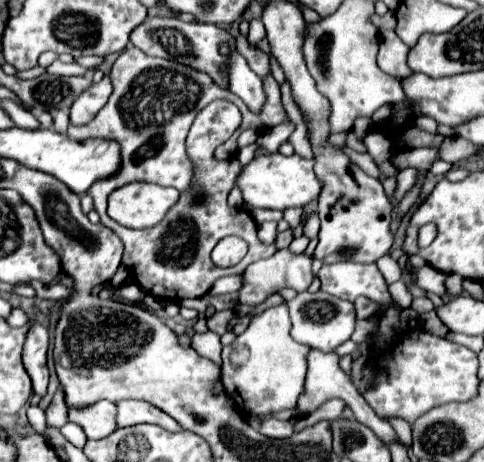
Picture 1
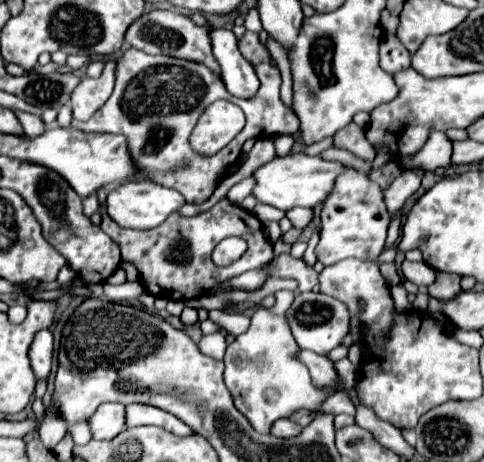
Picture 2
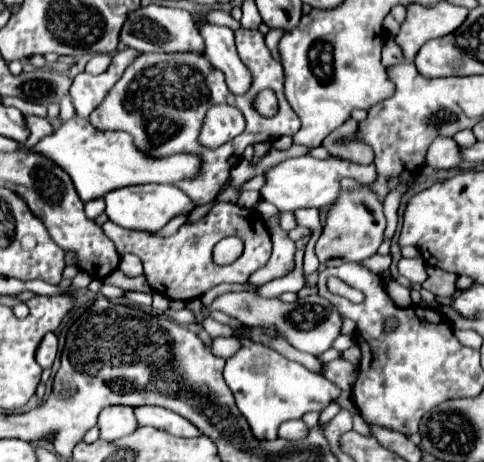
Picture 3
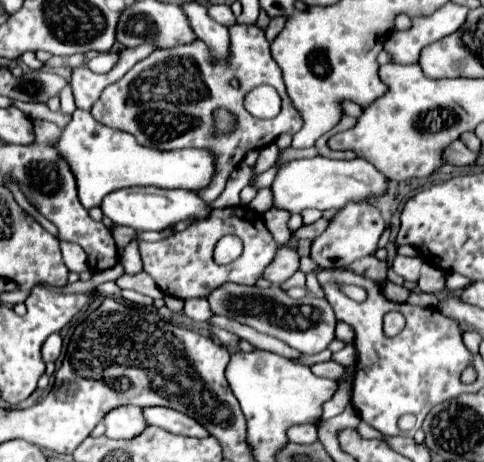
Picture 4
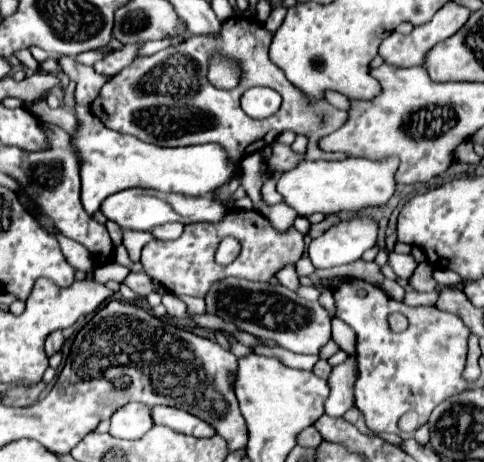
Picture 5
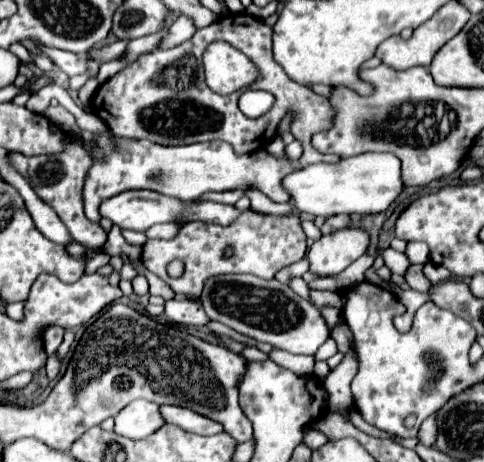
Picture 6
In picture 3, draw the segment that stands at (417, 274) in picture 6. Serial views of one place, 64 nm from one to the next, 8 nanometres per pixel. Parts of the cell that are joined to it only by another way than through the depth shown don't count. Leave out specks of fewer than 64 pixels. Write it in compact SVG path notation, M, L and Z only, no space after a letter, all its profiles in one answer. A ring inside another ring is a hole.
M428 266L428 280L422 284L422 288L430 290L438 298L452 298L458 292L456 280L458 280L458 276Z

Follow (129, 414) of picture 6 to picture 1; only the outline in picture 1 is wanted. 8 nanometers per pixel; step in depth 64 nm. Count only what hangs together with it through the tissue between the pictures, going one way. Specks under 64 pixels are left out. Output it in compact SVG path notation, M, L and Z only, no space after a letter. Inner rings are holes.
M100 400L90 408L70 408L68 406L68 422L78 424L88 440L100 440L116 430L116 406L108 400Z

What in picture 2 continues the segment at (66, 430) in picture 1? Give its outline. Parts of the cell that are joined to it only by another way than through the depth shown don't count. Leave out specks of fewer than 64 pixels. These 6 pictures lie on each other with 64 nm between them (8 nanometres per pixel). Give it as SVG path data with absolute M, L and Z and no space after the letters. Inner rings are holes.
M74 424L74 426L68 426L68 434L72 436L72 440L74 440L74 444L76 444L76 446L86 444L86 442L90 442L90 438L92 438L90 428L88 428L88 426L84 426L84 424Z

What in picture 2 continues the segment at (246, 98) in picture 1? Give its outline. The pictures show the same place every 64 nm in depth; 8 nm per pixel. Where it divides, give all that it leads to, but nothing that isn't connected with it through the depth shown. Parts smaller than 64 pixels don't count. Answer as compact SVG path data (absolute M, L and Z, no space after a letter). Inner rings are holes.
M212 30L212 52L222 68L222 80L226 90L236 98L256 96L260 82L252 64L240 54L234 32L230 30Z

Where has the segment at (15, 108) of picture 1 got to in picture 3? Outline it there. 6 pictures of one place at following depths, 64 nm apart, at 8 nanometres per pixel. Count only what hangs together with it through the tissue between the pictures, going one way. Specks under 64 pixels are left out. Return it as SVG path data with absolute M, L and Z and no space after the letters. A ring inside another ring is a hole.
M26 116L26 126L28 126L28 130L30 130L30 136L28 136L28 140L26 140L26 146L28 146L28 148L34 146L40 138L44 138L44 136L48 136L48 134L52 132L52 126L50 126L48 120L44 120L44 118Z

